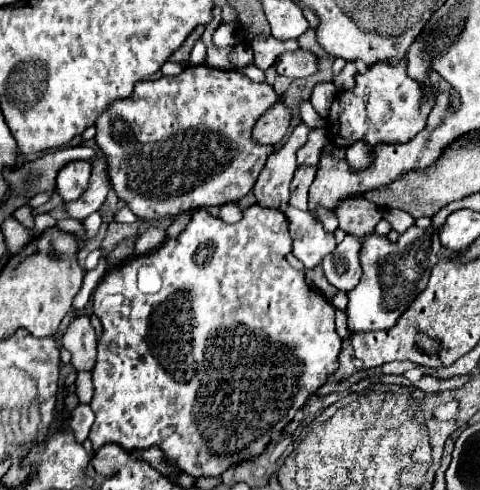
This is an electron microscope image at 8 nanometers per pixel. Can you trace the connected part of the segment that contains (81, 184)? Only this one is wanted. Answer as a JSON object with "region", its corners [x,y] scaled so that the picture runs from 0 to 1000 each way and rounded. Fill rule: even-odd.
{"region":[[[154,327],[125,343],[117,363],[117,392],[133,404],[133,412],[150,412],[175,396],[188,367],[188,331]]]}

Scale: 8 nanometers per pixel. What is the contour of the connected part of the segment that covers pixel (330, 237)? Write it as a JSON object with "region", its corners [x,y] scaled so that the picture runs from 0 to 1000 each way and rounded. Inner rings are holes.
{"region":[[[604,420],[596,441],[604,449],[604,482],[613,490],[608,518],[638,543],[638,551],[667,543],[671,527],[700,502],[696,478],[679,473],[646,433]]]}

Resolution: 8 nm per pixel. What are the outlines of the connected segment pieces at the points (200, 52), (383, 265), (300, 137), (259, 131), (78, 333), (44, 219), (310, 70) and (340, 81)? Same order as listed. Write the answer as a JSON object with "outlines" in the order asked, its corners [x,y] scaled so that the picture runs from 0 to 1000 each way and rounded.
{"outlines":[[[[413,82],[396,108],[396,135],[419,133],[425,127],[429,114],[429,94]]],[[[858,461],[846,469],[846,510],[833,510],[829,498],[817,498],[808,486],[771,478],[754,494],[754,547],[758,559],[742,588],[725,596],[725,673],[729,678],[775,678],[775,673],[808,673],[829,649],[846,637],[846,629],[863,616],[863,608],[888,588],[896,555],[913,535],[913,514],[921,506],[913,490],[908,465],[871,465]]],[[[638,253],[617,257],[596,294],[563,318],[529,380],[529,400],[538,404],[538,416],[588,433],[600,424],[604,367],[613,359],[613,347],[621,343],[617,306],[638,290],[642,269],[646,265]]],[[[579,208],[571,212],[571,220],[563,220],[554,233],[542,237],[525,278],[533,286],[546,286],[546,294],[579,294],[596,278],[604,245],[608,245],[608,224],[596,212]]],[[[158,645],[133,690],[129,706],[150,722],[150,747],[163,759],[192,759],[200,747],[200,678],[183,645]]],[[[79,437],[71,441],[71,453],[75,453],[75,465],[71,465],[71,482],[79,482],[83,473],[108,465],[117,457],[117,449],[104,441],[104,437]]],[[[646,102],[596,106],[575,122],[575,147],[604,159],[633,159],[663,147],[663,114]]],[[[721,127],[721,135],[713,139],[713,147],[704,155],[696,155],[696,176],[704,180],[704,188],[721,188],[738,176],[738,155],[746,151],[738,127]]]]}

